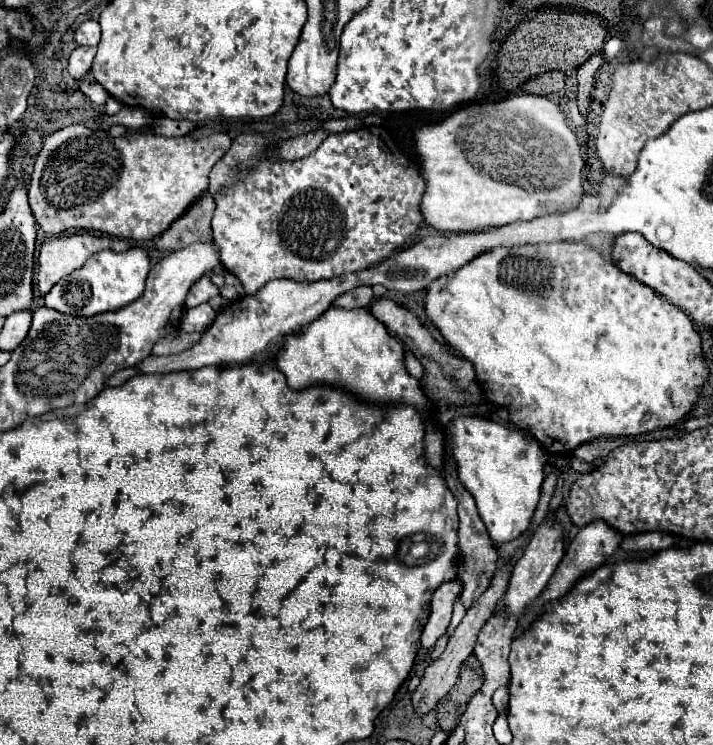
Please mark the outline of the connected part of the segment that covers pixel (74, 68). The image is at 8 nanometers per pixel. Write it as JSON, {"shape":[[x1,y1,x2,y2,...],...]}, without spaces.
{"shape":[[76,47,72,55,68,57,68,73,72,79,80,81,84,75,88,75,90,65,94,61,96,47]]}

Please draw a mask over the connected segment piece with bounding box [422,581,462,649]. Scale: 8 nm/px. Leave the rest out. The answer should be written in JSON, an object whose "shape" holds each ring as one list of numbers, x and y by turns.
{"shape":[[460,581,442,583,434,591,432,601,430,601,430,615,422,629,422,647,432,649,434,643,438,641,438,637,446,633,450,619,452,619,452,603,460,591,462,591]]}

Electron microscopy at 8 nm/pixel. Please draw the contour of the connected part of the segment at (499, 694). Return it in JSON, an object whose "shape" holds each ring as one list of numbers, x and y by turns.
{"shape":[[506,687,498,689,498,691,494,693,492,701,494,701,494,707,496,707,498,715,504,715,504,713,506,713,506,705,508,705,508,689,506,689]]}

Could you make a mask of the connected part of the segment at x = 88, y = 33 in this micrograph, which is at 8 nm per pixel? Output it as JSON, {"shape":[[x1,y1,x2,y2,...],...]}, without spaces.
{"shape":[[84,21,74,33,74,41,78,45,98,45,98,41,100,41,98,21]]}

